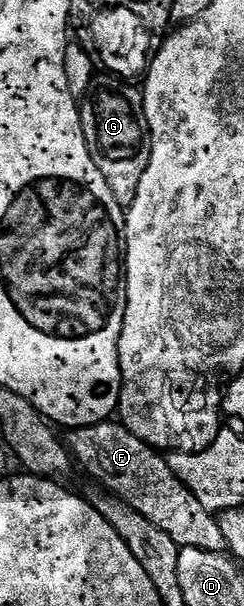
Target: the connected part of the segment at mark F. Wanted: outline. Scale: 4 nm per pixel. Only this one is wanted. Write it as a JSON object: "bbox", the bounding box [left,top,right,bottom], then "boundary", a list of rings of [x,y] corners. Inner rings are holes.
{"bbox":[69,419,227,553],"boundary":[[[111,419],[74,430],[70,437],[69,449],[78,468],[80,465],[89,476],[100,477],[114,496],[145,515],[149,523],[161,527],[180,549],[204,549],[214,553],[227,549],[218,516],[201,507],[197,495],[177,479],[170,460],[154,445],[146,445],[133,431]]]}

